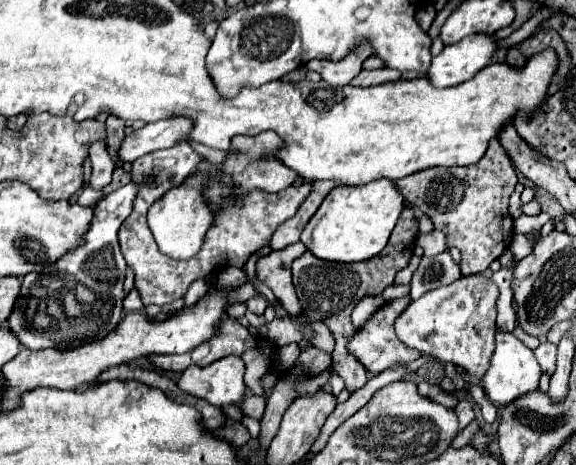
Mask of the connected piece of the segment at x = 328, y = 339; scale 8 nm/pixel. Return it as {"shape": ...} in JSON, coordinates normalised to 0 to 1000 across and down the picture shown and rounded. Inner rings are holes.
{"shape":[[[549,690],[549,695],[538,695],[538,699],[542,699],[542,708],[549,712],[549,720],[545,720],[545,729],[542,729],[542,742],[552,746],[552,751],[559,751],[563,759],[576,759],[576,755],[580,755],[580,725],[576,725],[576,716],[566,708],[566,699],[556,699],[552,690]]]}

